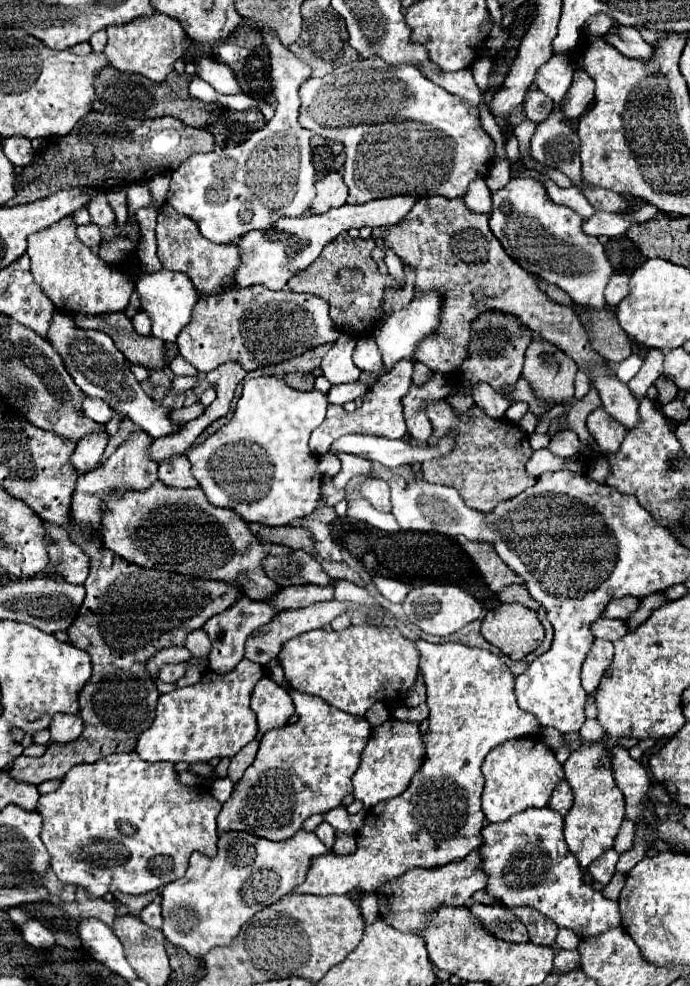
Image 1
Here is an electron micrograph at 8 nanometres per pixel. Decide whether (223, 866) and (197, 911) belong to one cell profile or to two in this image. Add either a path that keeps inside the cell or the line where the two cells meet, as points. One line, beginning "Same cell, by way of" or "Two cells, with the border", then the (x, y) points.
Same cell, by way of (200, 888)

